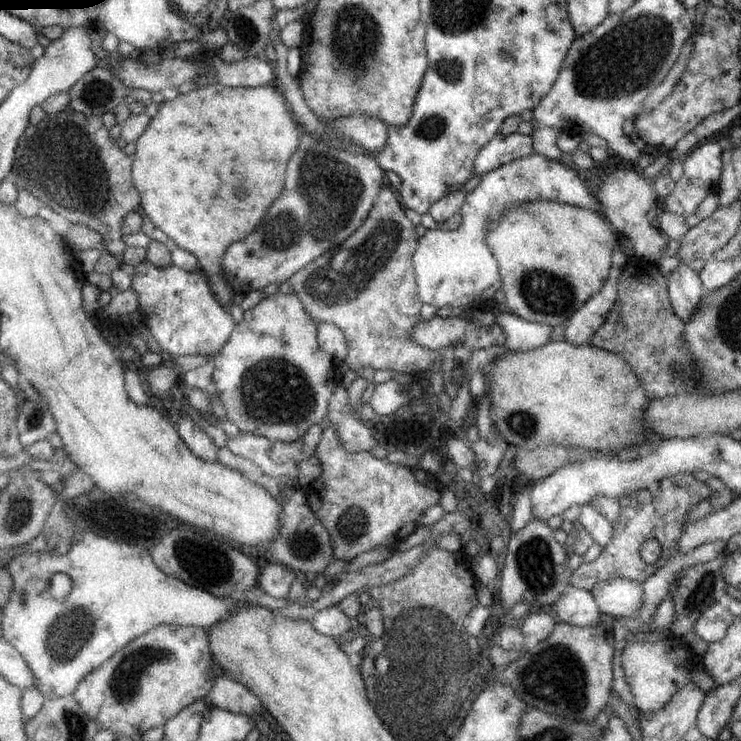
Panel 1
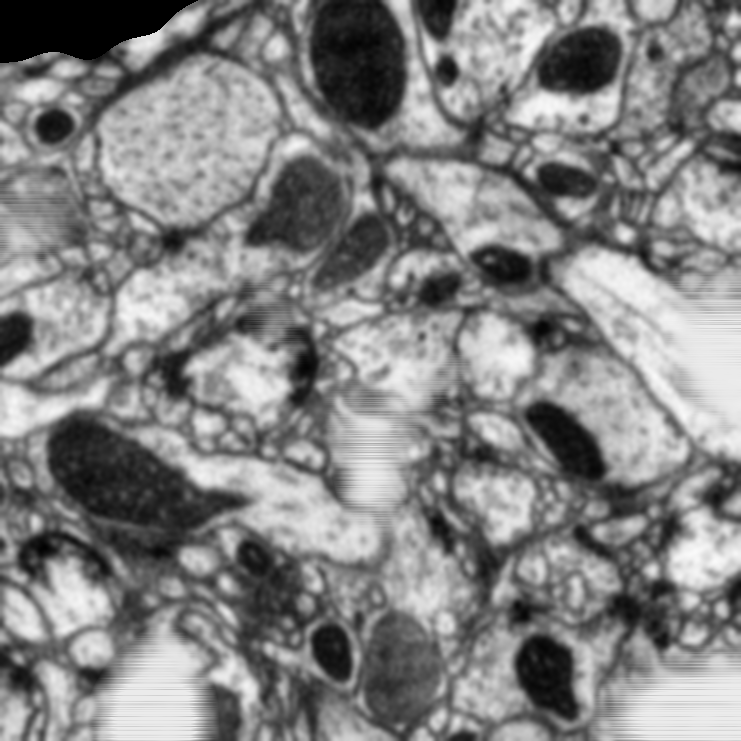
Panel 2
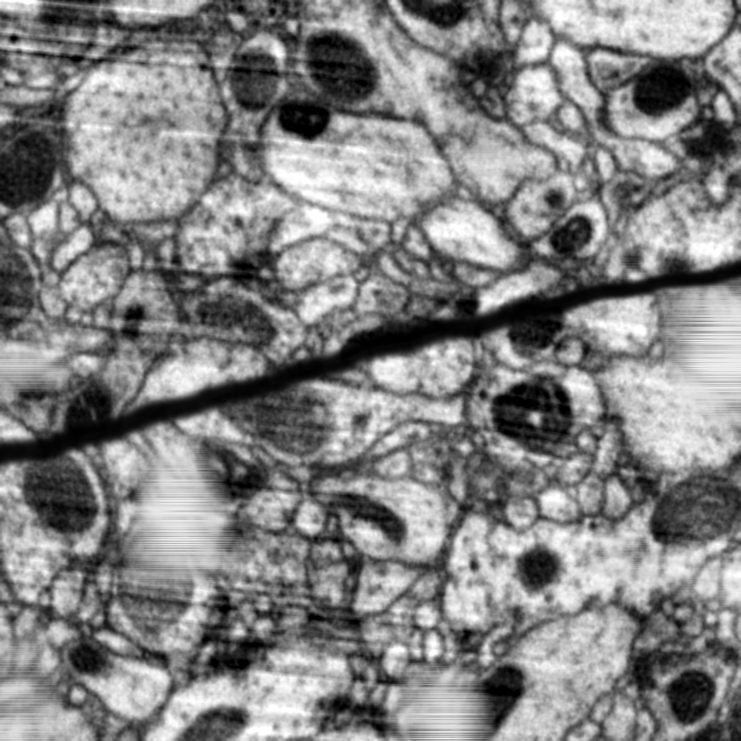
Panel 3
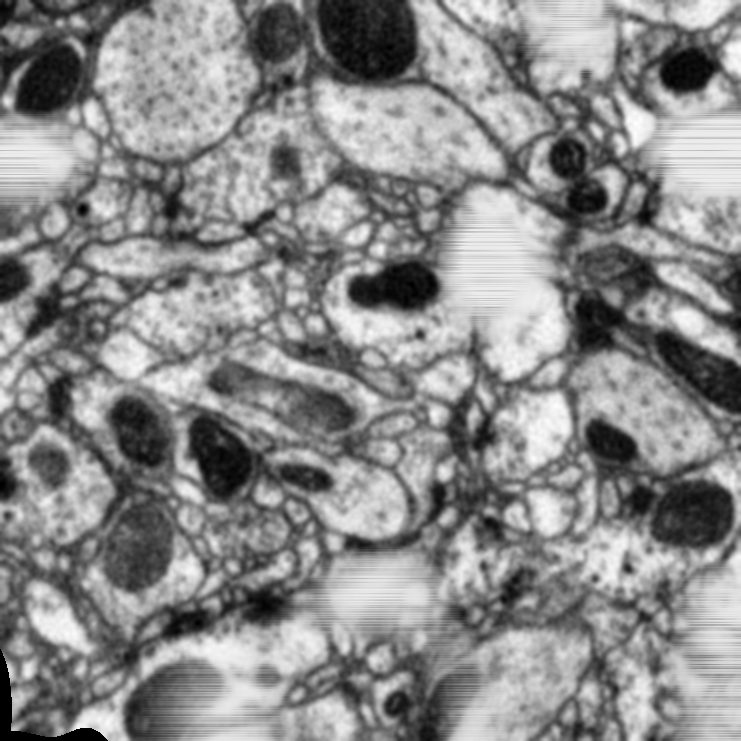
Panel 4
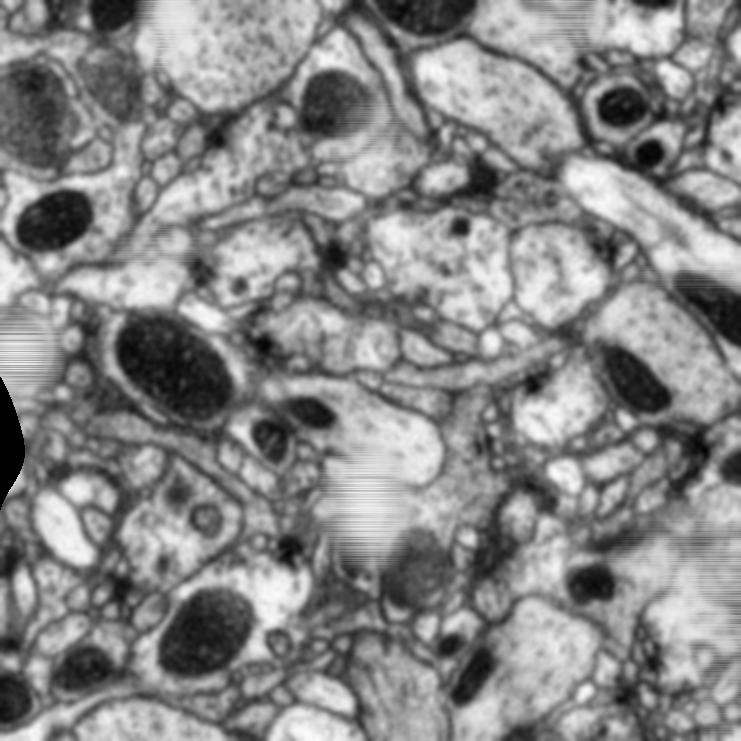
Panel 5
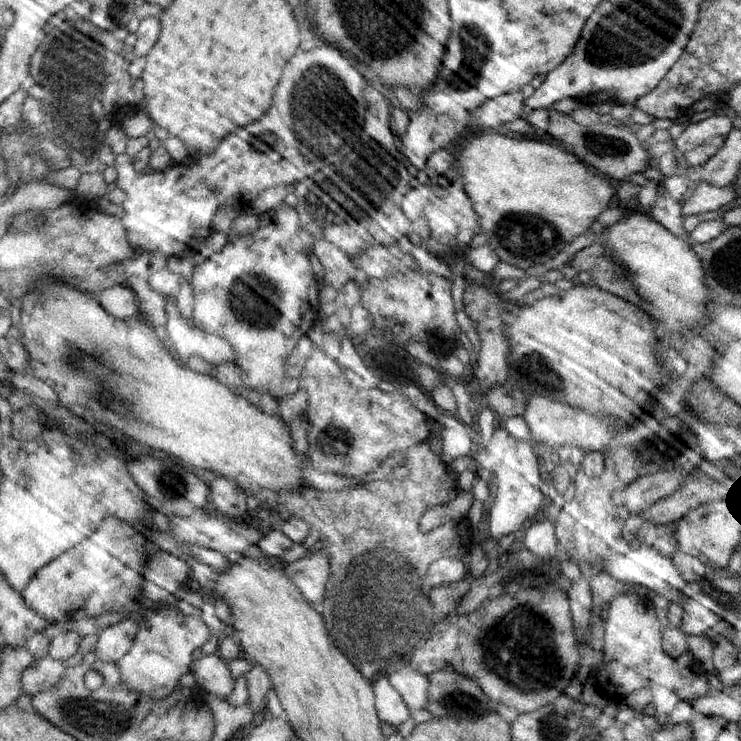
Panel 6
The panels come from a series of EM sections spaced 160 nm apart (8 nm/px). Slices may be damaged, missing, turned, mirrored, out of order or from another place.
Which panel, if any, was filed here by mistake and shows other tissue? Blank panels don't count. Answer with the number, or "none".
none

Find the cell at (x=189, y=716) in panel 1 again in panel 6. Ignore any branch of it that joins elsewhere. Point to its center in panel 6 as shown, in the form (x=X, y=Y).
(x=113, y=644)

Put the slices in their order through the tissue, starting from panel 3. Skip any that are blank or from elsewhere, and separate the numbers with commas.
3, 4, 5, 2, 6, 1

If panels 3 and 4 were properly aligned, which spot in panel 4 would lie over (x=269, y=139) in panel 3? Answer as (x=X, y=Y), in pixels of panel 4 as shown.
(x=284, y=91)

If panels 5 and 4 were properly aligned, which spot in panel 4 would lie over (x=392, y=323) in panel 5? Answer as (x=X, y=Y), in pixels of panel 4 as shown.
(x=350, y=376)

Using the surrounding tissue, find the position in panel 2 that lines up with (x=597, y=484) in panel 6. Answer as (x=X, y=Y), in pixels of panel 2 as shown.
(x=593, y=521)

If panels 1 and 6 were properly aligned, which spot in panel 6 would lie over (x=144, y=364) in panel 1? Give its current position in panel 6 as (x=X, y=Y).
(x=128, y=261)

